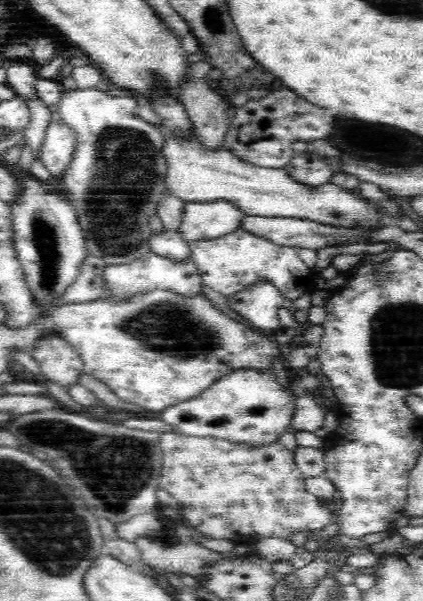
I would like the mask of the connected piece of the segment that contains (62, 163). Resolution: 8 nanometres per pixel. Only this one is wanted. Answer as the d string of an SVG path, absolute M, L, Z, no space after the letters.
M61 121L51 122L42 145L38 149L38 158L53 178L63 177L73 159L74 135Z

